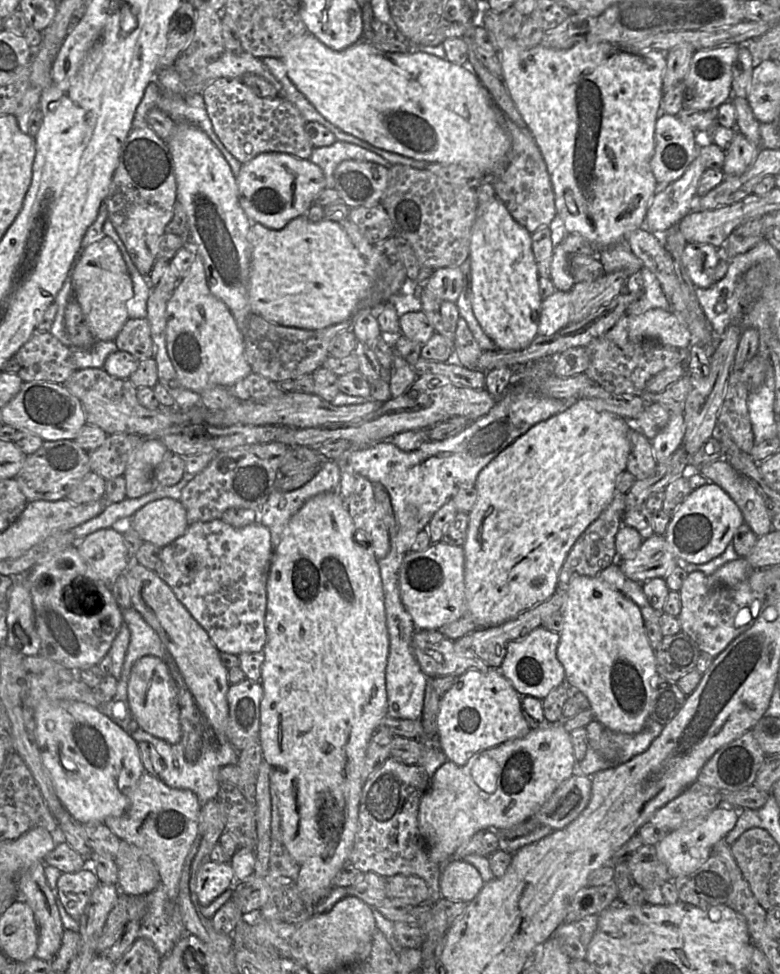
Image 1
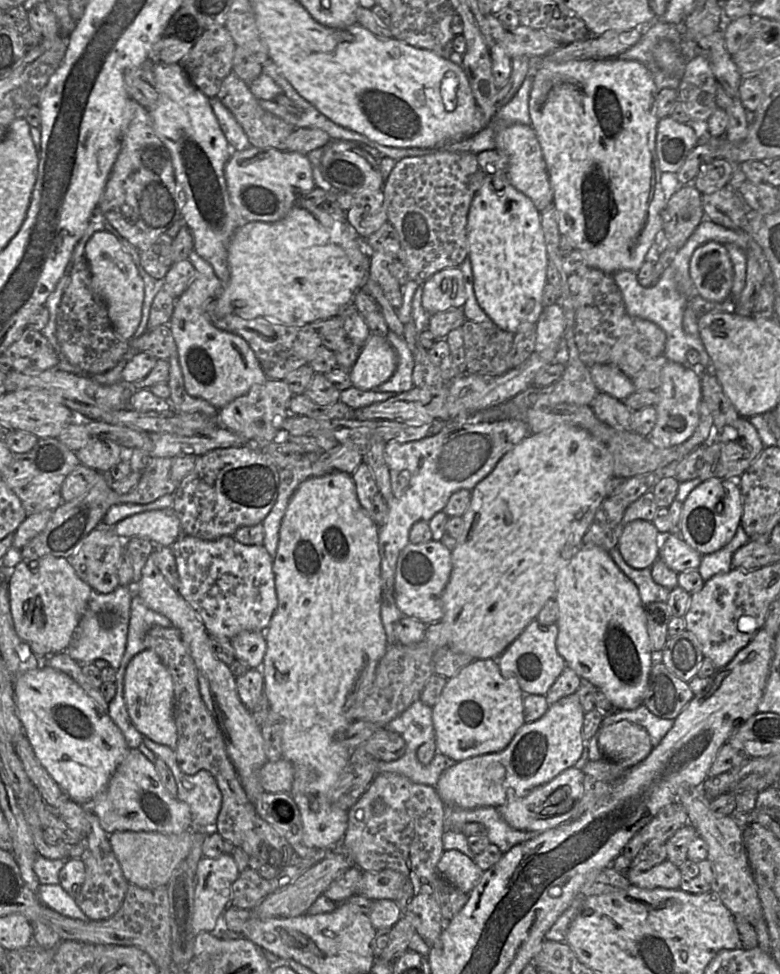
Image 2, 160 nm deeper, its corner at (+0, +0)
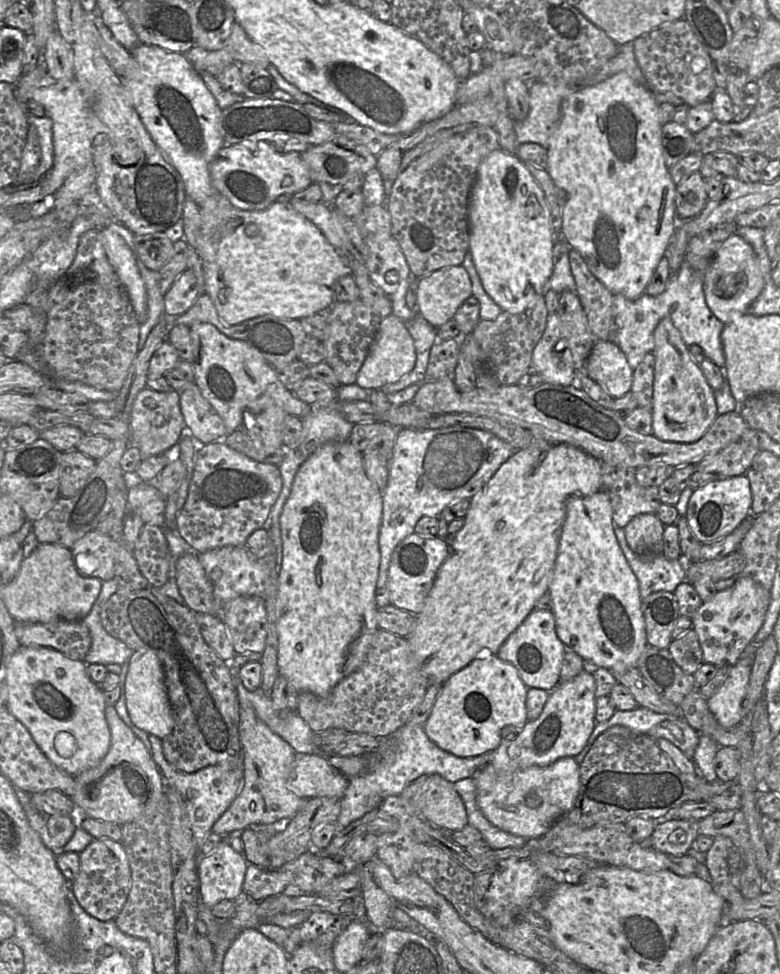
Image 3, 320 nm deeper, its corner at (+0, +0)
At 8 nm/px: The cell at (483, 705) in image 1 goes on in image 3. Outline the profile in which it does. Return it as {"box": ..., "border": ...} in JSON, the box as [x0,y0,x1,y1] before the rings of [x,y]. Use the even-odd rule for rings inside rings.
{"box":[424,649,528,757],"border":[[[483,649],[470,664],[453,674],[443,684],[432,712],[424,724],[425,733],[438,747],[457,757],[476,757],[491,753],[504,739],[513,739],[524,729],[528,722],[527,691],[528,687],[515,666],[503,661],[489,649]]]}

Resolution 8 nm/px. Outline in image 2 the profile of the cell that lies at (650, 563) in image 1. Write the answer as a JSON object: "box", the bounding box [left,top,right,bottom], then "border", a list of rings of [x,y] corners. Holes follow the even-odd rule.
{"box":[659,534,702,571],"border":[[[660,534],[659,558],[673,571],[697,570],[702,555],[689,546],[680,535]]]}

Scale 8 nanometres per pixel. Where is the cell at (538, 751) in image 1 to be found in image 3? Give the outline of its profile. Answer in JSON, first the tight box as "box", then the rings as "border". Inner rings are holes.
{"box":[490,670,596,774],"border":[[[583,670],[573,680],[558,684],[550,693],[544,709],[536,720],[528,721],[513,739],[504,739],[490,753],[490,762],[497,774],[513,774],[531,766],[549,766],[563,757],[577,756],[587,745],[595,726],[596,696],[592,673]]]}

